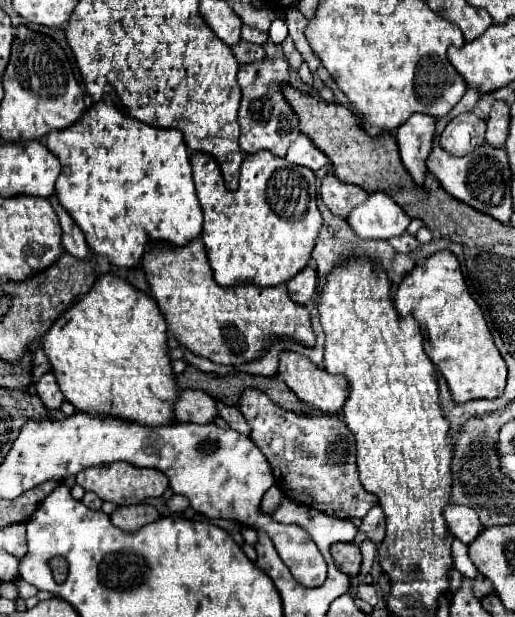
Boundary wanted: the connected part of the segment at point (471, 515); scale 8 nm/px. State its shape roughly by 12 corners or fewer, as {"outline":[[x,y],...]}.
{"outline":[[450,503],[444,511],[450,531],[464,545],[480,533],[482,523],[470,507]]}

